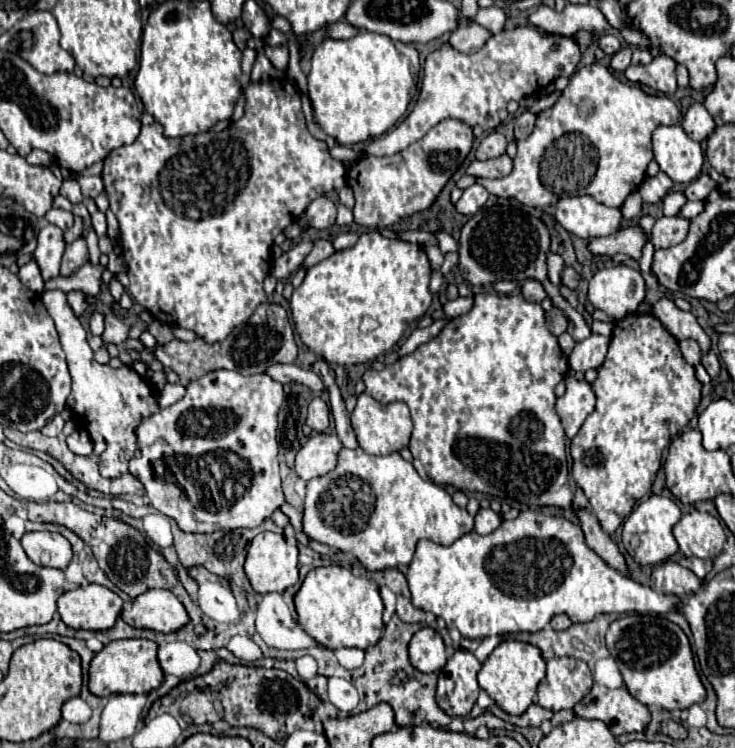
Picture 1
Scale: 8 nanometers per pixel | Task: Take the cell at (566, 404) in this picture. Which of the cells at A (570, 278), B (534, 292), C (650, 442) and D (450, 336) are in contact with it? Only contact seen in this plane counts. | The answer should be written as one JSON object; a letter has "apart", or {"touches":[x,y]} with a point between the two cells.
{"A":"apart","B":"apart","C":{"touches":[590,413]},"D":{"touches":[560,420]}}

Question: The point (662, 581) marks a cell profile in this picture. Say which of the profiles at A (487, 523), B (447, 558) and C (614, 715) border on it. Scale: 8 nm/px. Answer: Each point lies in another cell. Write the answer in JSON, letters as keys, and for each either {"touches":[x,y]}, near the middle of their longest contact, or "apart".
{"A":"apart","B":{"touches":[662,592]},"C":"apart"}

